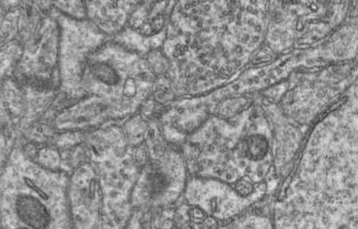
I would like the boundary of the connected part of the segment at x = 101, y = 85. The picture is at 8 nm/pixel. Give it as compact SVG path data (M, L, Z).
M112 42L88 55L82 75L87 95L99 97L106 115L112 119L127 119L138 113L144 100L151 96L156 77L146 57Z

